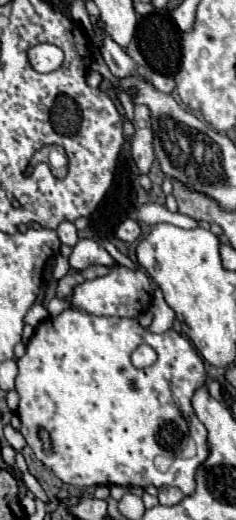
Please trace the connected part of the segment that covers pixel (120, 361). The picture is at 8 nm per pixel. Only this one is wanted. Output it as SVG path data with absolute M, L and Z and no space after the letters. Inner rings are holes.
M64 310L60 316L46 318L34 332L32 342L26 344L26 354L18 360L18 376L16 376L16 392L20 396L18 402L18 418L20 432L26 438L28 446L34 450L34 456L44 462L62 482L72 486L178 486L184 494L194 492L194 472L208 456L206 444L206 428L194 416L190 400L174 400L170 386L180 386L180 382L192 382L192 386L206 384L204 362L182 334L168 330L164 334L146 332L138 320L132 318L106 318L94 316L80 310ZM140 344L150 344L158 360L146 368L138 370L130 362L130 354ZM46 430L52 440L52 452L46 454L42 448L40 432ZM166 452L174 452L178 456L194 456L192 458L176 458L168 472L160 472L154 466L154 458Z

